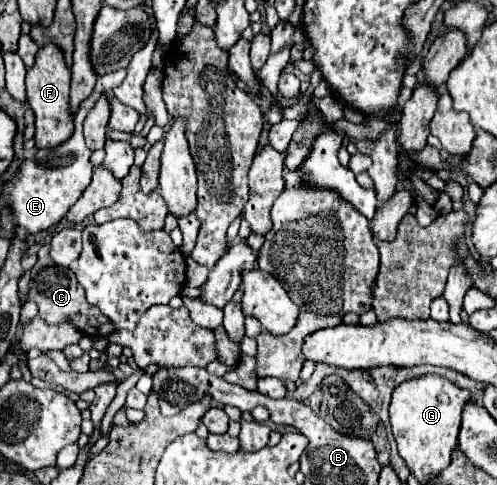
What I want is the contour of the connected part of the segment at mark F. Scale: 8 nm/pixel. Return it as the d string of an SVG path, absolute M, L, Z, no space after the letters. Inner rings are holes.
M46 44L38 50L36 64L28 70L26 76L26 92L28 104L36 116L36 146L48 150L64 144L74 134L74 114L70 108L70 70L66 68L60 48L56 48L54 44Z

